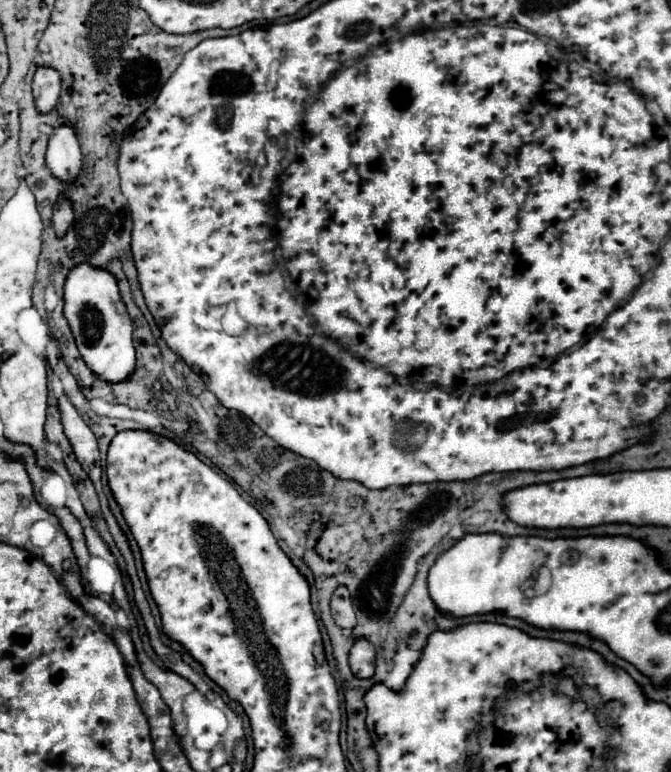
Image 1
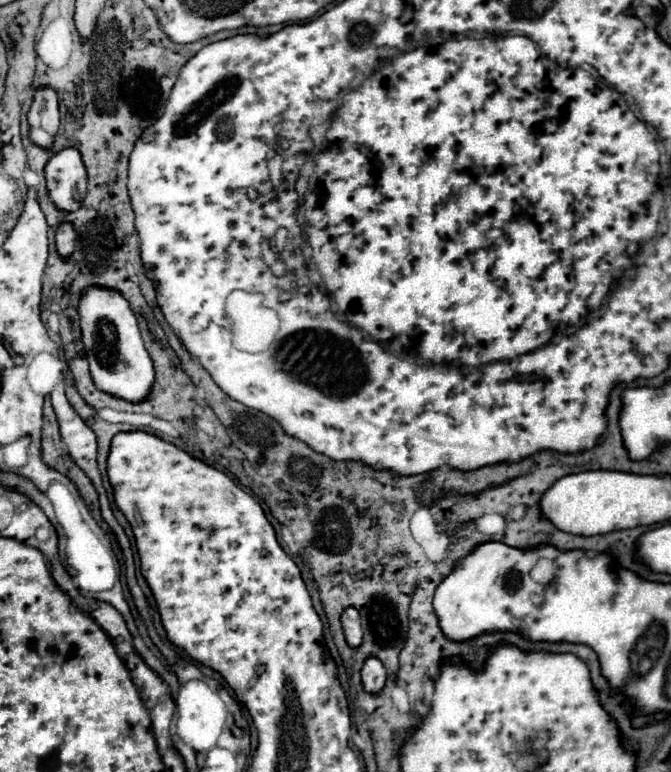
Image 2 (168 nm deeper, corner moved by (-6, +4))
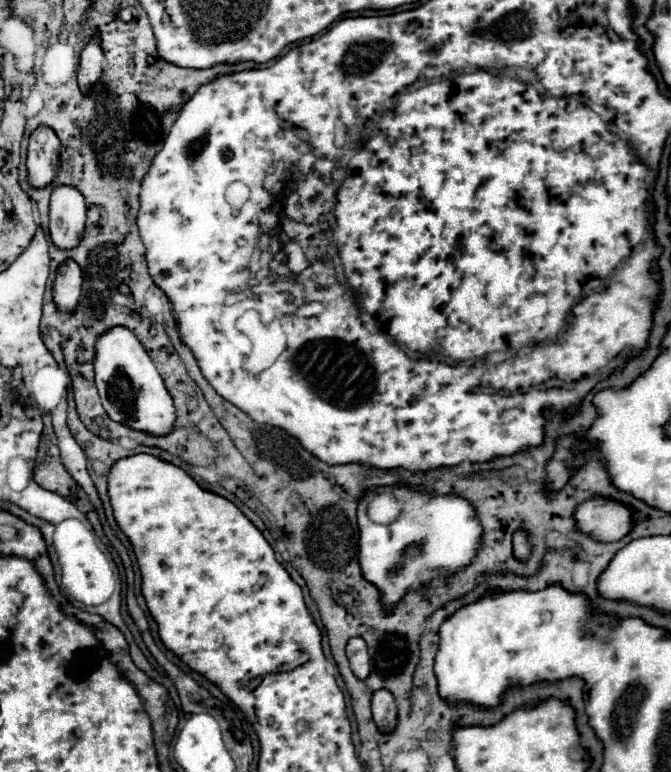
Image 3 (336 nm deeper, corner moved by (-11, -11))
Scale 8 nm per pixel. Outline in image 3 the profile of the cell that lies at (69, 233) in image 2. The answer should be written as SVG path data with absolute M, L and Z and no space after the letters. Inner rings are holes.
M67 260L59 266L53 282L53 300L61 312L73 312L81 294L81 268Z

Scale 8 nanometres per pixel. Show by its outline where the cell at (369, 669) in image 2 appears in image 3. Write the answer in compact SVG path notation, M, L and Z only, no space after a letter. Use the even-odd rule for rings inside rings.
M379 690L373 694L373 720L383 734L391 734L397 726L397 704L391 692Z

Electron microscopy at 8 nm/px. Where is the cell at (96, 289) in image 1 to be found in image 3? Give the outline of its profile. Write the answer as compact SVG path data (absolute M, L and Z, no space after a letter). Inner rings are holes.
M115 326L99 336L95 354L95 384L105 412L115 422L151 436L167 436L169 432L173 432L173 398L169 396L163 378L159 376L155 364L151 362L149 354L135 338L135 334L123 326Z

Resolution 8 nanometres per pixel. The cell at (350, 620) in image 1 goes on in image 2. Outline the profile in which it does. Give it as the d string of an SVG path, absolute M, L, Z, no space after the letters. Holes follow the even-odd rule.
M348 607L342 613L342 629L352 647L362 643L362 627L360 627L360 613L356 607Z

